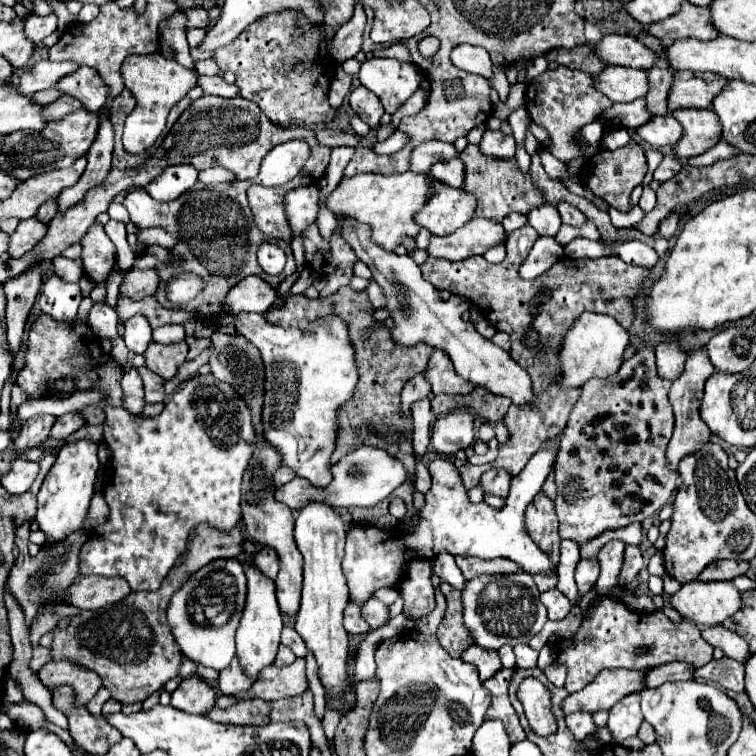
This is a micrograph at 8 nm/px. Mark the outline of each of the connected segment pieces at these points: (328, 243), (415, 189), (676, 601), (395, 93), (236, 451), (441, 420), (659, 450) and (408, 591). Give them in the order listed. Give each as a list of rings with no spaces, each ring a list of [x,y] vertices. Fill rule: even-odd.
[[[313,223],[303,233],[303,247],[305,247],[307,265],[317,273],[327,275],[327,285],[319,293],[319,297],[329,297],[341,285],[349,285],[353,277],[353,263],[357,261],[357,257],[343,241],[339,229],[329,239],[323,239],[319,235],[317,225]]]
[[[405,171],[399,175],[379,175],[379,173],[359,173],[357,177],[343,177],[337,189],[327,197],[327,207],[341,217],[353,217],[361,223],[371,225],[373,241],[377,241],[383,249],[395,251],[397,245],[403,243],[405,237],[417,237],[419,225],[415,223],[415,215],[423,209],[433,193],[435,177],[431,173],[413,173]]]
[[[693,581],[685,583],[673,597],[671,605],[689,621],[713,627],[735,615],[743,603],[741,593],[731,581]]]
[[[385,57],[367,59],[359,71],[361,85],[381,99],[389,115],[393,115],[417,91],[421,79],[423,75],[413,63]]]
[[[195,375],[181,383],[167,399],[165,409],[157,417],[139,417],[127,413],[123,407],[105,407],[105,433],[103,441],[111,451],[105,501],[111,509],[109,521],[93,531],[89,541],[81,547],[79,573],[125,577],[133,591],[155,591],[161,587],[163,577],[185,553],[189,533],[201,521],[219,525],[229,531],[241,521],[241,477],[253,455],[255,431],[251,423],[249,405],[237,395],[229,383],[221,383],[207,375]]]
[[[457,409],[437,417],[431,429],[431,443],[439,455],[455,455],[473,443],[473,415],[467,409]]]
[[[643,347],[629,357],[615,377],[593,377],[583,385],[583,393],[573,405],[569,423],[561,435],[561,449],[555,459],[555,509],[561,539],[585,543],[609,529],[621,529],[629,523],[653,517],[669,503],[673,489],[679,485],[677,473],[665,469],[665,445],[673,435],[673,409],[667,399],[669,385],[671,381],[657,375],[653,347]]]
[[[413,561],[409,565],[409,573],[399,585],[399,593],[405,601],[403,613],[411,619],[419,619],[433,611],[435,593],[431,585],[431,563],[429,561]]]

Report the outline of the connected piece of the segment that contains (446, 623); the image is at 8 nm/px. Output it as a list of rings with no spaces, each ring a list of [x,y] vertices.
[[[441,583],[441,593],[447,599],[447,611],[437,627],[437,641],[445,647],[451,657],[461,657],[461,653],[473,645],[473,637],[469,635],[463,623],[463,601],[461,593],[453,589],[449,583]]]

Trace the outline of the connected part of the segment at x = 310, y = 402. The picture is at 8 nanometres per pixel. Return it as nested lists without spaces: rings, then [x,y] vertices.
[[[259,313],[235,315],[235,329],[249,339],[261,353],[265,365],[265,401],[261,417],[263,439],[281,455],[283,465],[289,467],[297,477],[307,479],[315,487],[327,487],[331,481],[331,453],[337,439],[337,413],[339,407],[349,401],[359,381],[355,365],[355,347],[349,339],[349,327],[341,317],[321,319],[309,329],[283,329],[267,323]]]

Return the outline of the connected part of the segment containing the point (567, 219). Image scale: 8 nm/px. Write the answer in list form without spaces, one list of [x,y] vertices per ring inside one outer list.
[[[561,201],[557,207],[559,207],[559,213],[561,213],[563,223],[567,223],[567,225],[579,227],[579,225],[583,225],[583,223],[587,221],[587,217],[585,217],[577,207],[573,207],[573,205],[569,205],[569,203],[563,203],[563,201]]]

